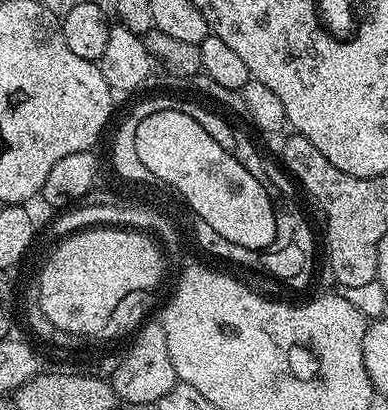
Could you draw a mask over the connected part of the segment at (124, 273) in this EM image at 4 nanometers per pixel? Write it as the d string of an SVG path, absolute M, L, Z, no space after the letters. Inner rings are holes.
M86 228L74 233L70 237L66 237L64 240L58 241L56 244L58 244L57 251L46 260L45 267L41 270L41 283L38 284L37 291L35 291L36 297L40 299L43 312L47 314L47 318L51 320L52 324L55 324L56 328L70 331L73 328L96 328L96 326L101 326L101 321L109 315L111 304L117 303L117 297L125 294L125 289L149 286L149 282L153 278L157 278L157 254L155 253L155 247L149 244L144 233L138 232L136 229Z

